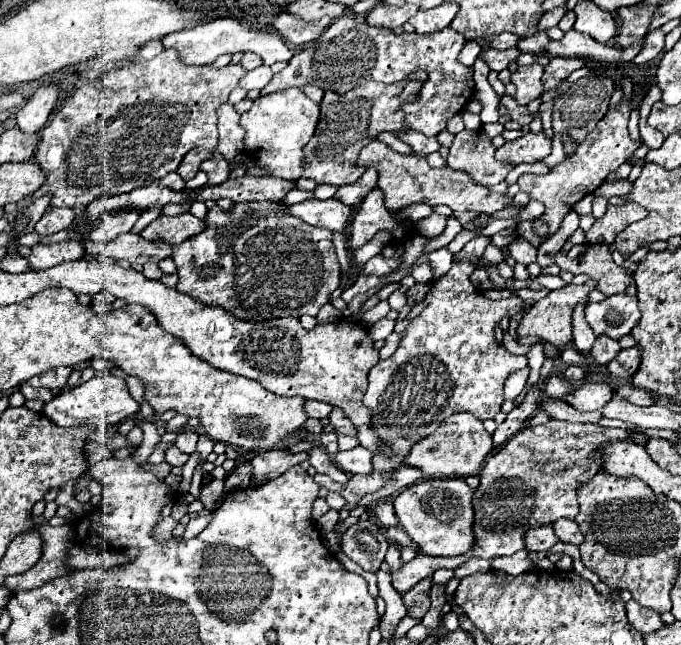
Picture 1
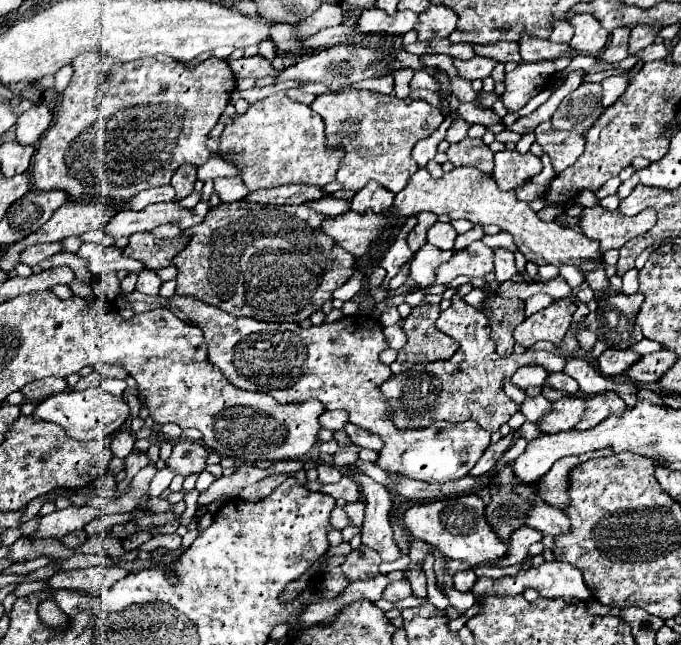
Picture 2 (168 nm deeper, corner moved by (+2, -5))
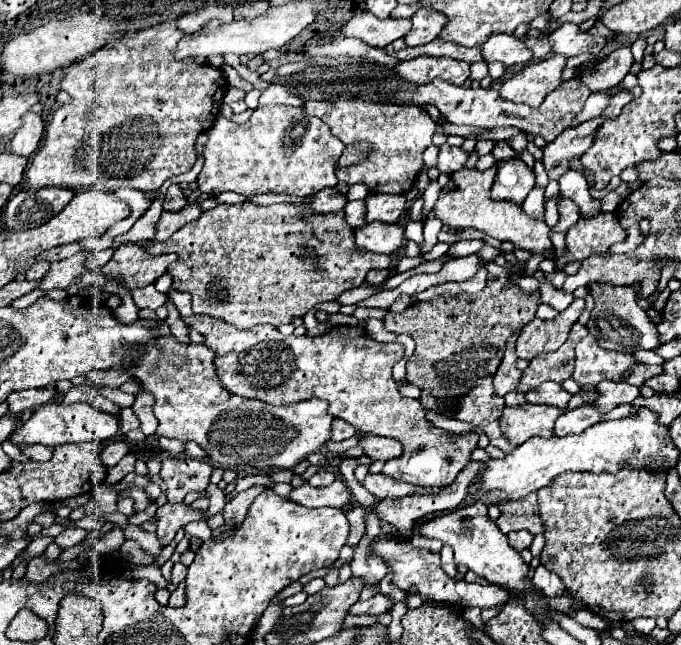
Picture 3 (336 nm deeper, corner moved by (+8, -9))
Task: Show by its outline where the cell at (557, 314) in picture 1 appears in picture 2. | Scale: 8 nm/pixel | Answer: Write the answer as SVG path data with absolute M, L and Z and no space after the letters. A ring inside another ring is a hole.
M592 288L580 290L576 296L554 300L548 308L528 316L520 326L516 326L514 340L518 344L522 344L524 348L528 348L540 340L548 340L552 344L562 342L564 334L570 328L570 320L576 310L576 302L590 302L590 300L594 300Z

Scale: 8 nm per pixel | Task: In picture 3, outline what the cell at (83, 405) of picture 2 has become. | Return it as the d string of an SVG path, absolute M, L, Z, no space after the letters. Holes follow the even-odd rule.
M48 402L40 406L20 428L10 434L10 442L20 446L44 444L44 446L60 446L60 444L78 444L78 442L106 442L114 438L118 432L118 420L112 414L98 412L90 404L58 404Z

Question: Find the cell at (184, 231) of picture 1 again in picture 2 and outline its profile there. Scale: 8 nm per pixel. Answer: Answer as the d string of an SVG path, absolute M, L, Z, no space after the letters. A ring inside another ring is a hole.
M136 232L130 236L128 246L124 248L124 254L130 258L136 258L144 262L146 268L158 270L168 264L172 264L172 258L184 250L190 242L190 236L176 236L176 238L156 238L152 232Z

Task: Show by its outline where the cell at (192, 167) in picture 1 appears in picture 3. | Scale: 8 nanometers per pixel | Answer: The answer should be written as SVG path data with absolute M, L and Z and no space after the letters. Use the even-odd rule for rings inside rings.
M176 184L170 186L168 192L166 192L166 196L164 196L162 208L168 210L168 212L178 212L178 210L182 210L184 206L186 206L186 198L184 198L180 186L176 186Z

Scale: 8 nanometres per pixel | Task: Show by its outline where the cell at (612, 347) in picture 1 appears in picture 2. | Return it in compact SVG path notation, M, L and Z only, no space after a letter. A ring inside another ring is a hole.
M608 348L600 354L598 368L604 376L616 376L616 374L622 374L628 366L632 366L632 362L636 362L636 358L640 358L640 356L632 350Z

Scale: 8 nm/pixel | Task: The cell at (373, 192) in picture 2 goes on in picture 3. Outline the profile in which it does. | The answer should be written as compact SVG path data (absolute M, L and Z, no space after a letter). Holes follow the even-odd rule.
M368 194L366 196L366 220L368 222L382 222L382 224L396 224L402 212L406 210L406 196L394 194Z

